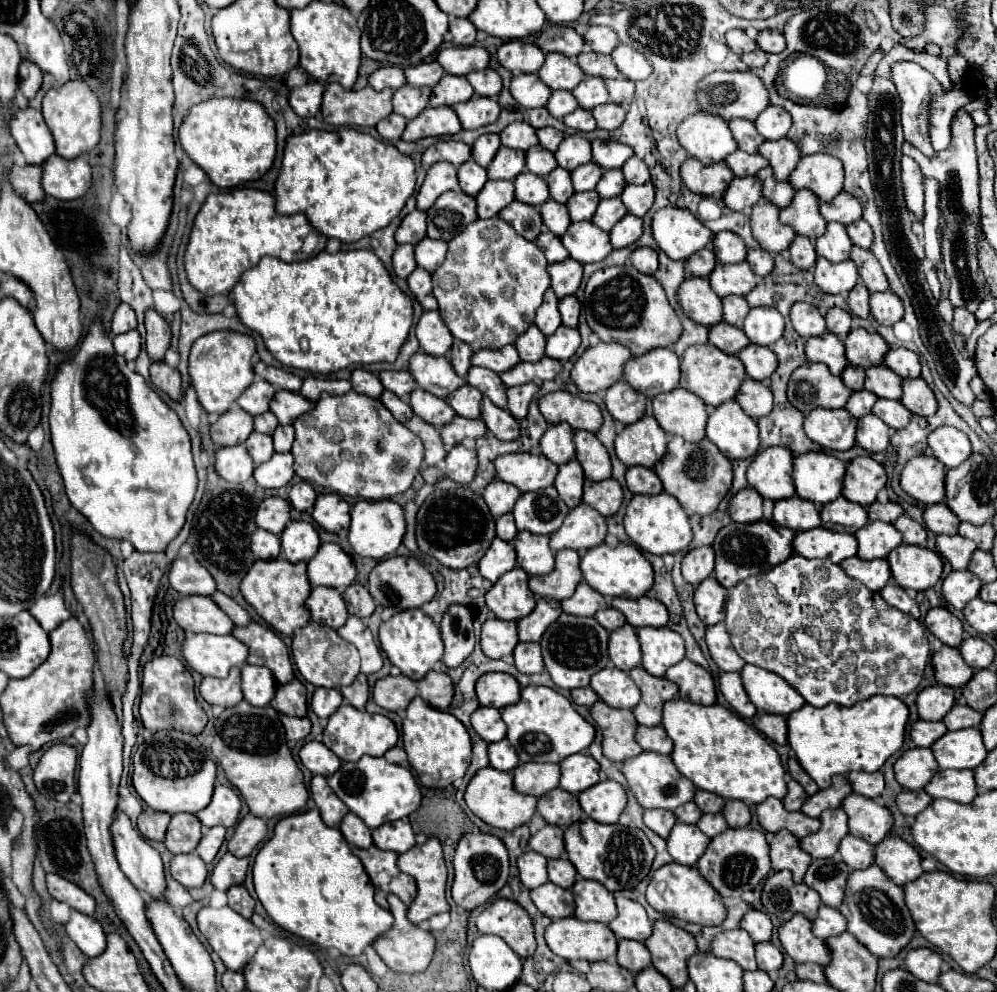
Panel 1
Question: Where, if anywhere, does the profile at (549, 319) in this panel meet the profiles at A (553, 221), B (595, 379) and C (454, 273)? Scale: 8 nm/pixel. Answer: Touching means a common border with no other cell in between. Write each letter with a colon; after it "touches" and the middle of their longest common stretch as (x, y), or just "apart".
A: apart
B: apart
C: touches (539, 306)

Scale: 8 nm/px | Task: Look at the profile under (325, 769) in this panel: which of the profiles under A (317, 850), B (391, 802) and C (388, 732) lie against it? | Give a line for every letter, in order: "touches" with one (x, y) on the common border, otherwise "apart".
A: apart
B: touches (335, 770)
C: touches (331, 750)

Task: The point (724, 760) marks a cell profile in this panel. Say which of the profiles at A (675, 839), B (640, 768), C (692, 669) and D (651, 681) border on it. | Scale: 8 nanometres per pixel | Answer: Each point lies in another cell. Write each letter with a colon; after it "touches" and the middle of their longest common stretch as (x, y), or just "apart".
A: apart
B: touches (681, 772)
C: touches (695, 703)
D: touches (663, 706)

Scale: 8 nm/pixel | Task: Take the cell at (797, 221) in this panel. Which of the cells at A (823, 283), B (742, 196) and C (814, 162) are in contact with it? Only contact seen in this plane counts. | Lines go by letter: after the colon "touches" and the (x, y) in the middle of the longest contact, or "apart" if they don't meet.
A: apart
B: apart
C: touches (811, 191)

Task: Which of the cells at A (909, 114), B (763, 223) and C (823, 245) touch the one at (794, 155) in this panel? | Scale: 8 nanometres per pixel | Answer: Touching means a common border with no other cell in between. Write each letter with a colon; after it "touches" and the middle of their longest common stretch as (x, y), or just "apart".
A: apart
B: apart
C: apart

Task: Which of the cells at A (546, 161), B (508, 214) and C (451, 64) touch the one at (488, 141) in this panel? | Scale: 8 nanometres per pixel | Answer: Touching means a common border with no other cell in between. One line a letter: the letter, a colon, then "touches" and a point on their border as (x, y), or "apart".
A: apart
B: apart
C: apart

